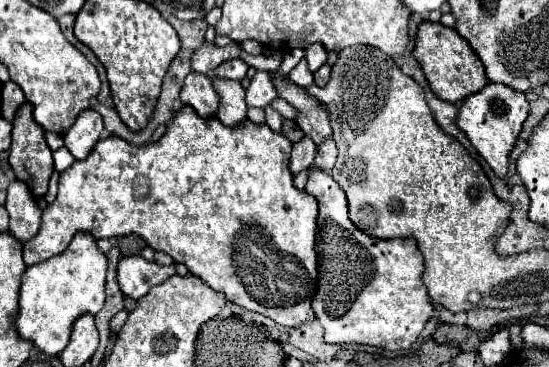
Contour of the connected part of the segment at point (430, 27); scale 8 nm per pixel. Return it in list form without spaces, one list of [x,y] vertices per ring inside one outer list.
[[[422,21],[418,25],[416,45],[412,53],[414,53],[414,59],[422,67],[422,73],[428,79],[432,93],[448,103],[458,103],[466,99],[468,95],[478,93],[488,83],[482,63],[478,61],[478,55],[470,47],[470,43],[464,37],[460,37],[456,29],[444,27],[442,23]]]

